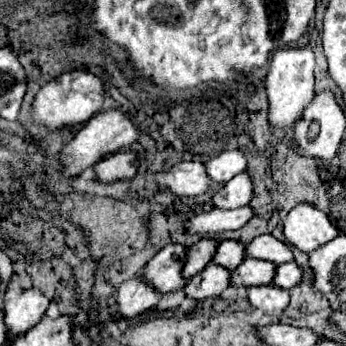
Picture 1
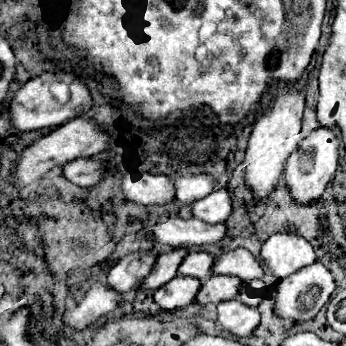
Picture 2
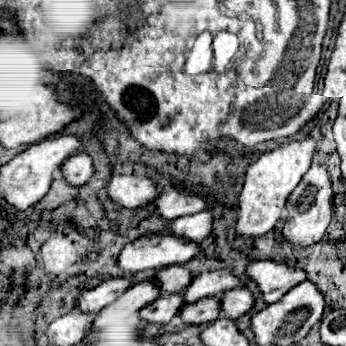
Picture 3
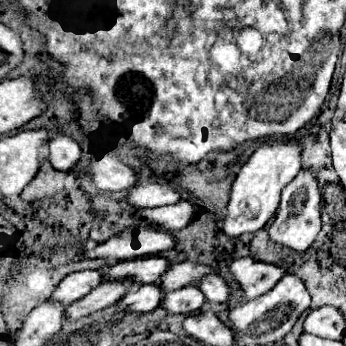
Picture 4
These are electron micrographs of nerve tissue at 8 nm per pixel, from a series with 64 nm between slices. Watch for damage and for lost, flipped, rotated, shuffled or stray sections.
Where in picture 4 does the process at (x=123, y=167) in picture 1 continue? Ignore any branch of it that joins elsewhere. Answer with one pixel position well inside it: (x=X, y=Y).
(x=65, y=153)

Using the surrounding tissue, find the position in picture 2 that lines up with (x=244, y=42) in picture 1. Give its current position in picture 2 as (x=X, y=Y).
(x=241, y=63)

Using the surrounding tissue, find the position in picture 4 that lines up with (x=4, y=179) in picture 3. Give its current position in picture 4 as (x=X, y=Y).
(x=0, y=157)

